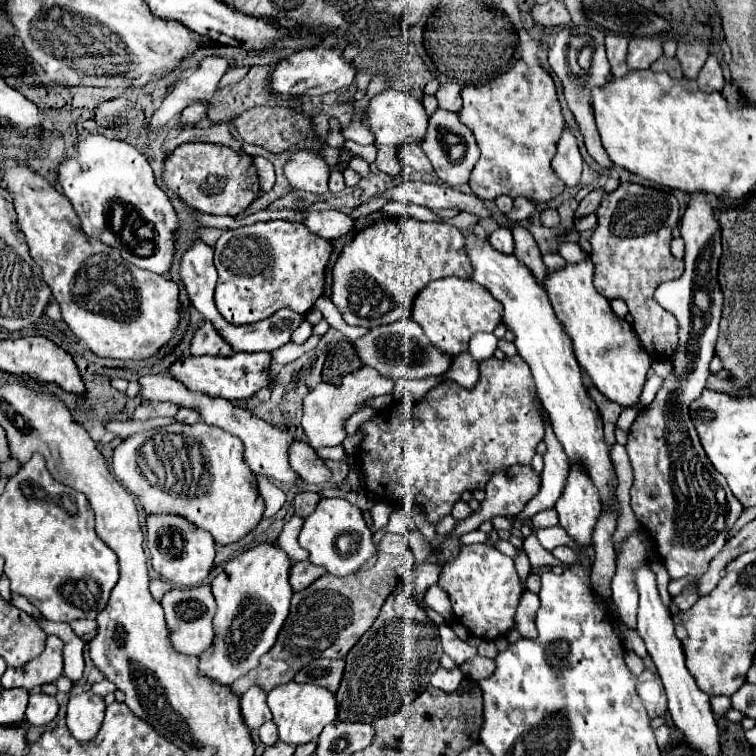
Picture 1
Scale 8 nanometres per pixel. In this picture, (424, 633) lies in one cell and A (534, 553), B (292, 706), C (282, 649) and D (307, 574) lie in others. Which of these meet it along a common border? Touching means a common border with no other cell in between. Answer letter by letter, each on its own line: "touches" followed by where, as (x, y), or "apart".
A: apart
B: touches (336, 707)
C: touches (374, 620)
D: apart

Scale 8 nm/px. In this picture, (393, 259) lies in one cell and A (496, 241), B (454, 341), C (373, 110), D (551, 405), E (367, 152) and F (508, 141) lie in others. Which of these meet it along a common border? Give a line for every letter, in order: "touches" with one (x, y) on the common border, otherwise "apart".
A: apart
B: touches (433, 281)
C: apart
D: touches (466, 256)
E: apart
F: apart

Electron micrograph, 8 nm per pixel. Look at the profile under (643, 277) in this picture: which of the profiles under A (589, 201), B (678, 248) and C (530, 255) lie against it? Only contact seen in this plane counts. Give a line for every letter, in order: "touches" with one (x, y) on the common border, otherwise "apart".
A: touches (601, 202)
B: touches (671, 245)
C: apart

